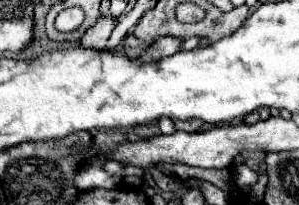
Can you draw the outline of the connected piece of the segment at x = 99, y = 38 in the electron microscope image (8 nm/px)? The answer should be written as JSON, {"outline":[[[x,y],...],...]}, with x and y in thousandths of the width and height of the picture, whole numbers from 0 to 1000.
{"outline":[[[331,83],[331,102],[278,171],[271,220],[298,229],[298,239],[351,239],[351,210],[358,210],[371,151],[385,141],[385,122],[391,122],[391,93]]]}

